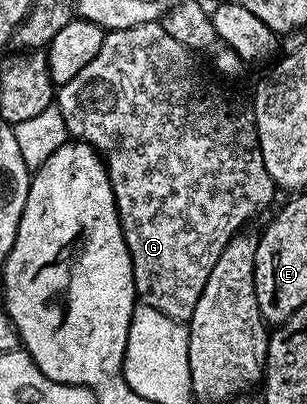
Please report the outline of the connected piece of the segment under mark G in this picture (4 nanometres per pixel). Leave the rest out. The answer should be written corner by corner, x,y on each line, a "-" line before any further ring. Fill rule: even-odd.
160,22
115,28
105,32
99,54
55,92
55,106
63,114
66,133
92,144
109,170
123,238
131,254
137,300
182,322
195,314
195,302
229,239
275,193
257,140
256,120
229,104
223,93
209,89
196,59

